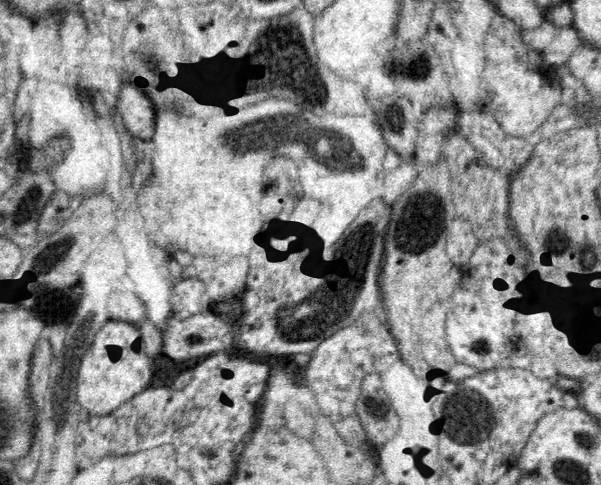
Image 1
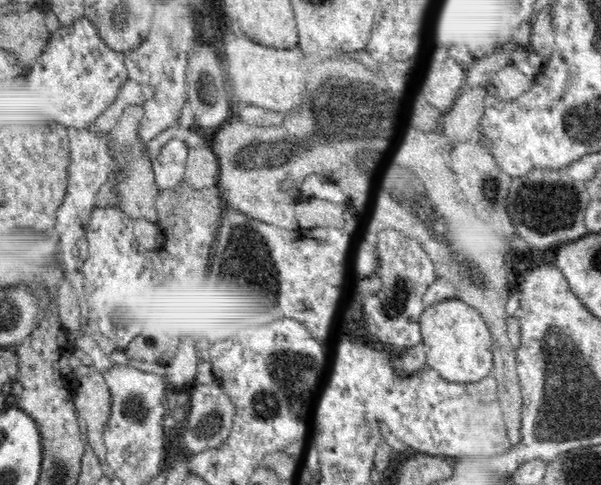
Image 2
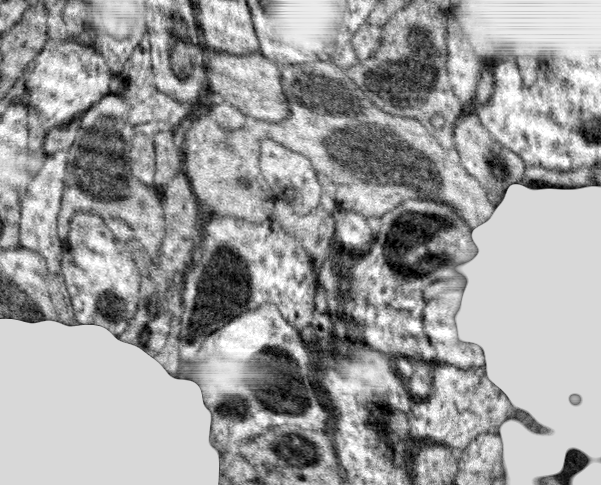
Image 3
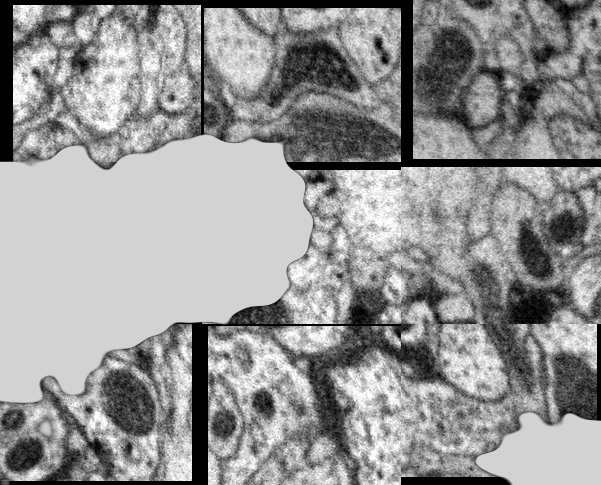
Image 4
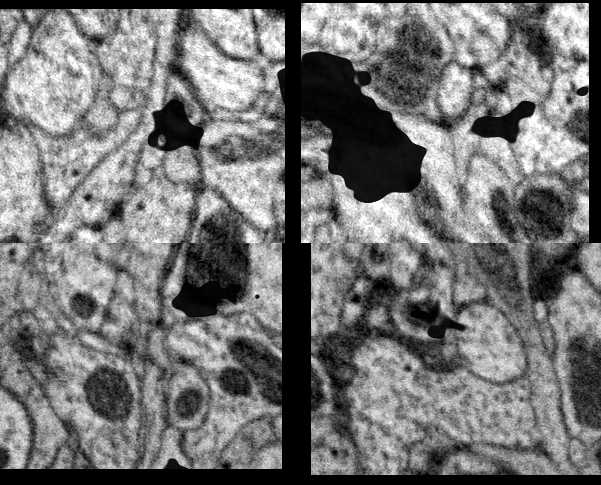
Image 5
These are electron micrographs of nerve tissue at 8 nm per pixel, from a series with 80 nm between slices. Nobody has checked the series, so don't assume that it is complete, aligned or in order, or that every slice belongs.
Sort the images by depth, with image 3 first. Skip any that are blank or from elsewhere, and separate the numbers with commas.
3, 2, 5, 4, 1

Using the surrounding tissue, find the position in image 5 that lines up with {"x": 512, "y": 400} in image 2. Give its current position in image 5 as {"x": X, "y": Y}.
{"x": 543, "y": 391}

